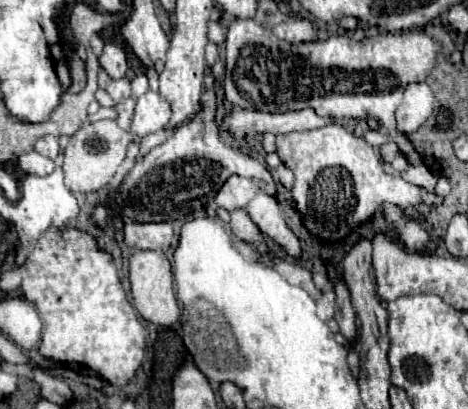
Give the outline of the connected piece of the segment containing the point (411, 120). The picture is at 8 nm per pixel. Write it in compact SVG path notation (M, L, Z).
M428 83L408 85L404 101L396 111L398 131L404 135L414 133L432 115L432 109L434 109L434 93L428 87Z

